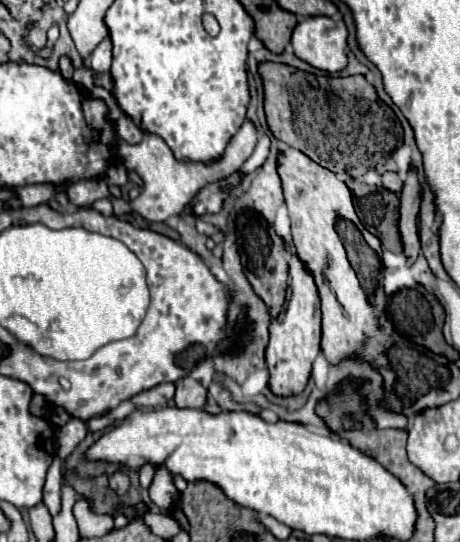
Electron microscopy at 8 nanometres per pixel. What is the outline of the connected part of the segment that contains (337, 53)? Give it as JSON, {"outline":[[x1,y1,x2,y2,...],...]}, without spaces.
{"outline":[[312,16,302,20,292,34,296,56,324,72,340,72,348,66,348,28,342,20]]}

